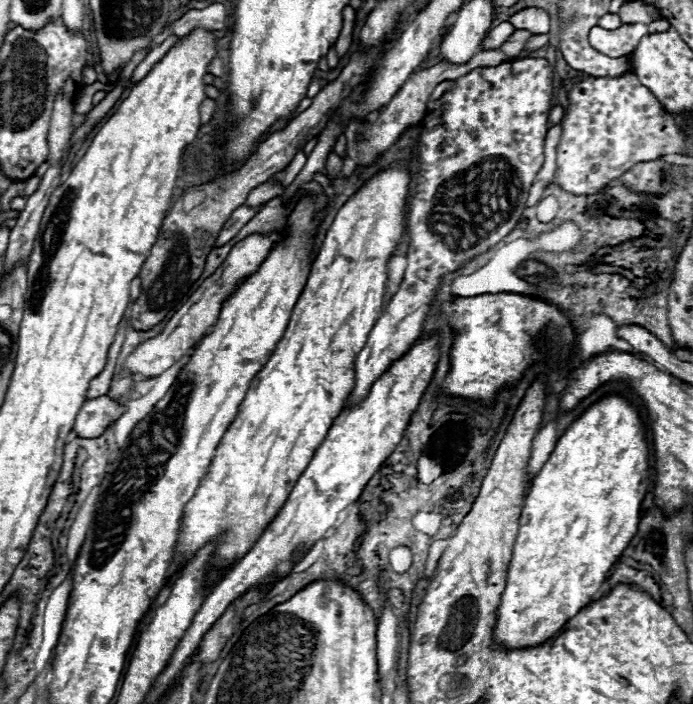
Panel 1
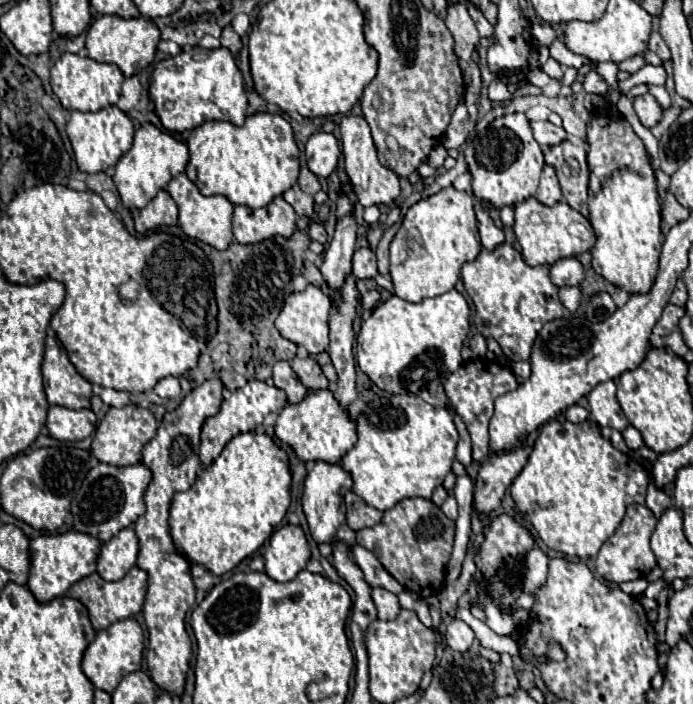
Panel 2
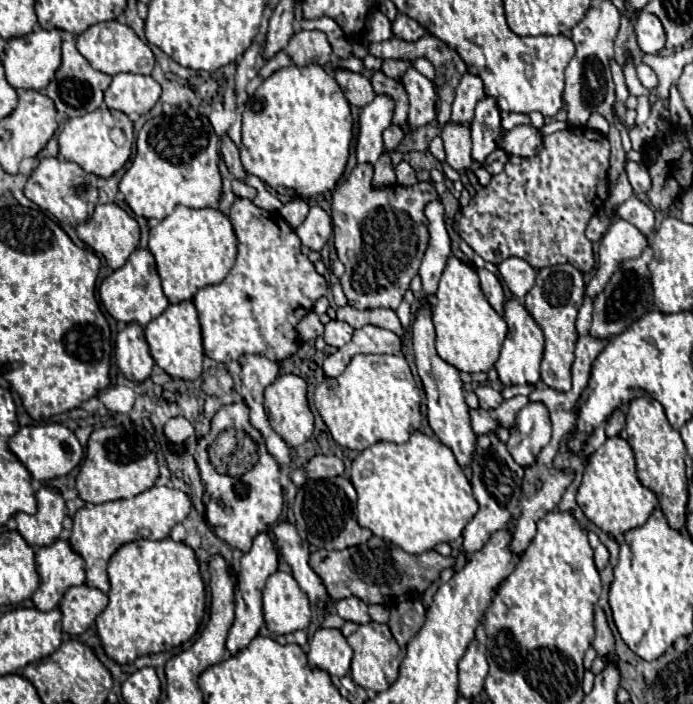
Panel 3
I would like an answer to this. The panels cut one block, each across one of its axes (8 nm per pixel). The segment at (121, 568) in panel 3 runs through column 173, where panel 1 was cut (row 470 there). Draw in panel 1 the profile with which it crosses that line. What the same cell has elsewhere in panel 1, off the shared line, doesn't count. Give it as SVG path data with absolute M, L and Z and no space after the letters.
M608 394L586 408L558 438L550 458L530 482L520 530L508 564L506 588L498 606L496 642L506 648L524 648L546 642L572 616L580 612L600 590L606 574L636 534L640 506L648 494L648 440L636 406L622 394Z

